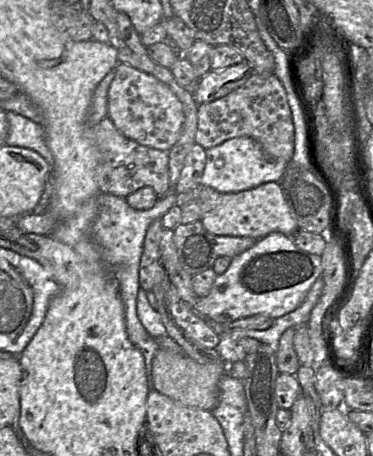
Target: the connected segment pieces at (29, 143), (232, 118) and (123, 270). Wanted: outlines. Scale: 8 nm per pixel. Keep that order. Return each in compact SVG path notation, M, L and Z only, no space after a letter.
M12 111L6 112L6 117L9 130L5 144L37 152L45 159L52 171L54 159L47 145L43 126Z
M252 73L243 85L227 95L198 105L196 143L208 149L241 136L257 141L273 160L291 160L294 125L285 89L276 75Z
M170 191L167 195L159 197L155 205L148 210L135 210L131 208L126 198L117 197L107 193L99 193L97 196L98 218L94 223L97 240L102 248L105 267L118 282L120 297L124 306L125 325L128 338L131 343L142 353L145 361L146 374L151 382L152 361L159 347L156 340L145 330L141 324L136 310L139 285L139 268L143 253L144 239L149 226L175 205L177 194Z

